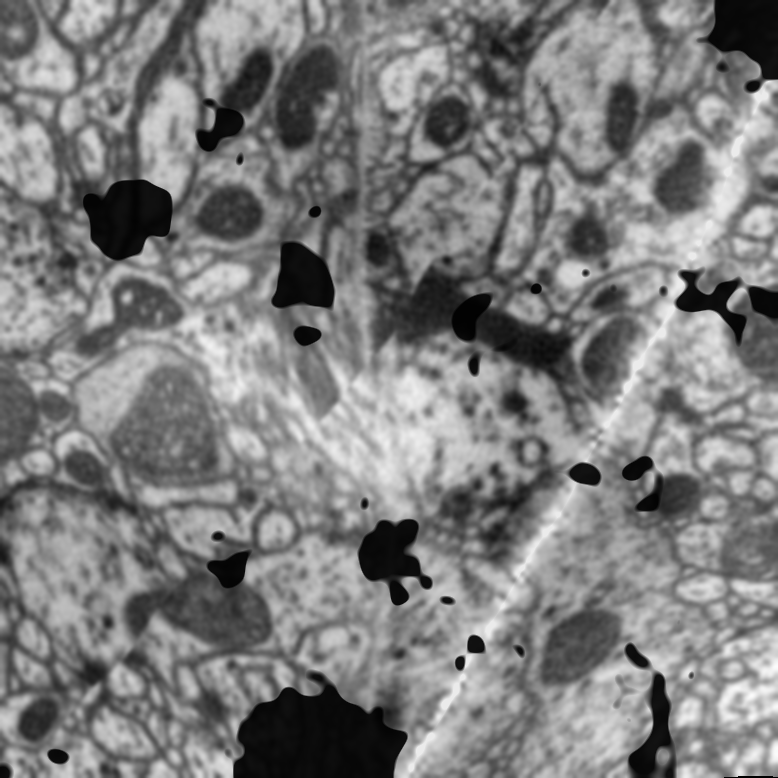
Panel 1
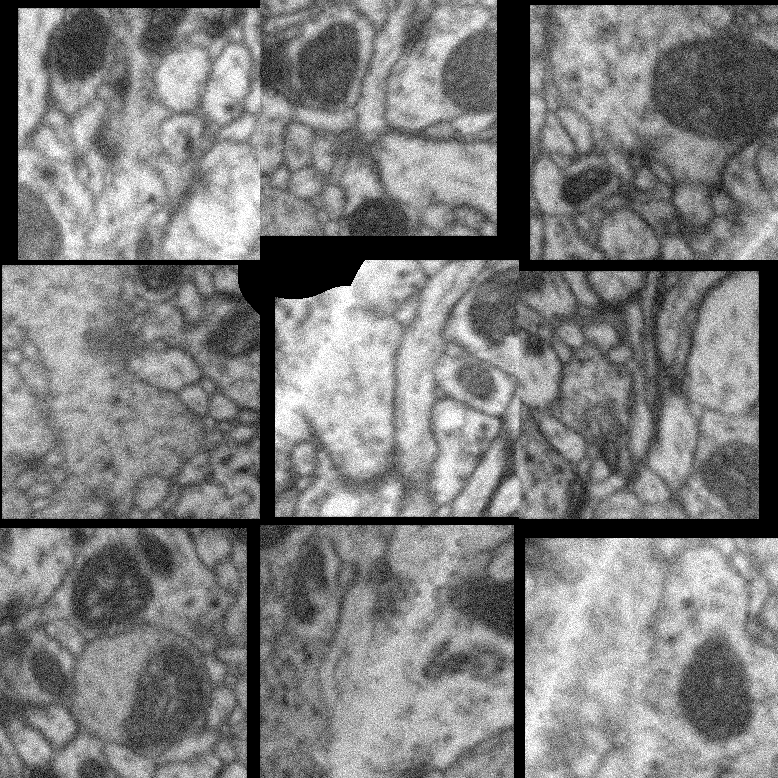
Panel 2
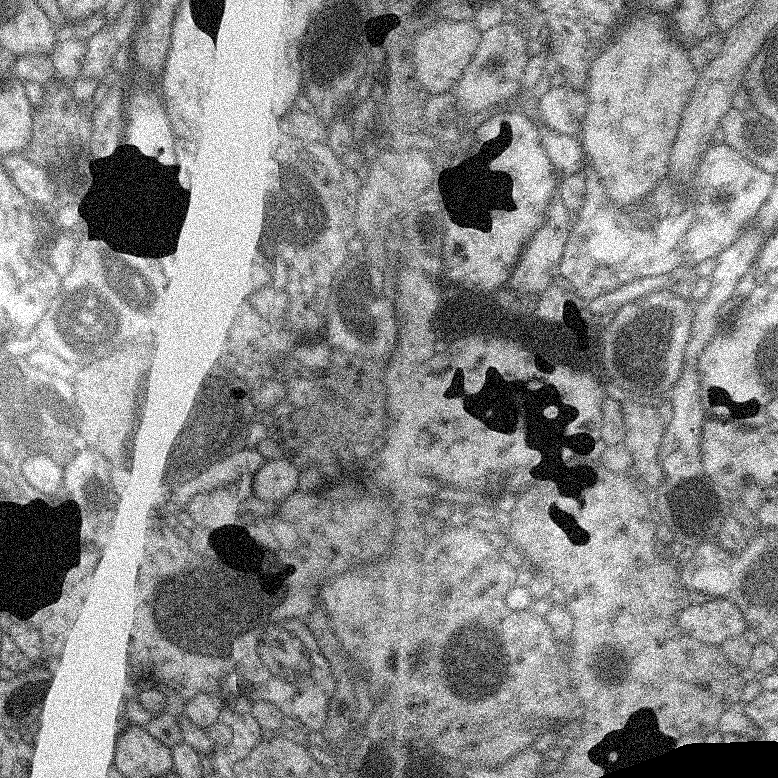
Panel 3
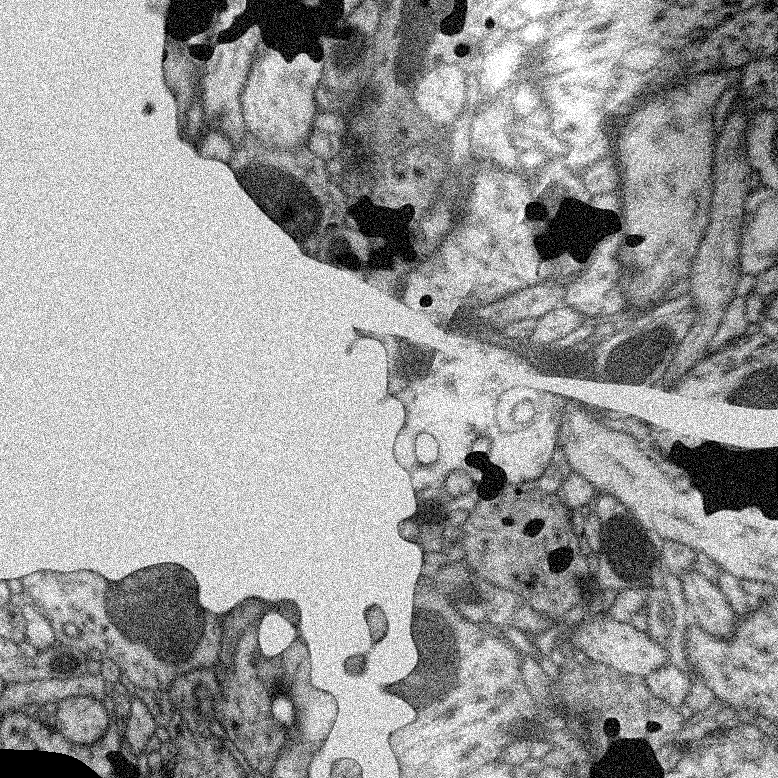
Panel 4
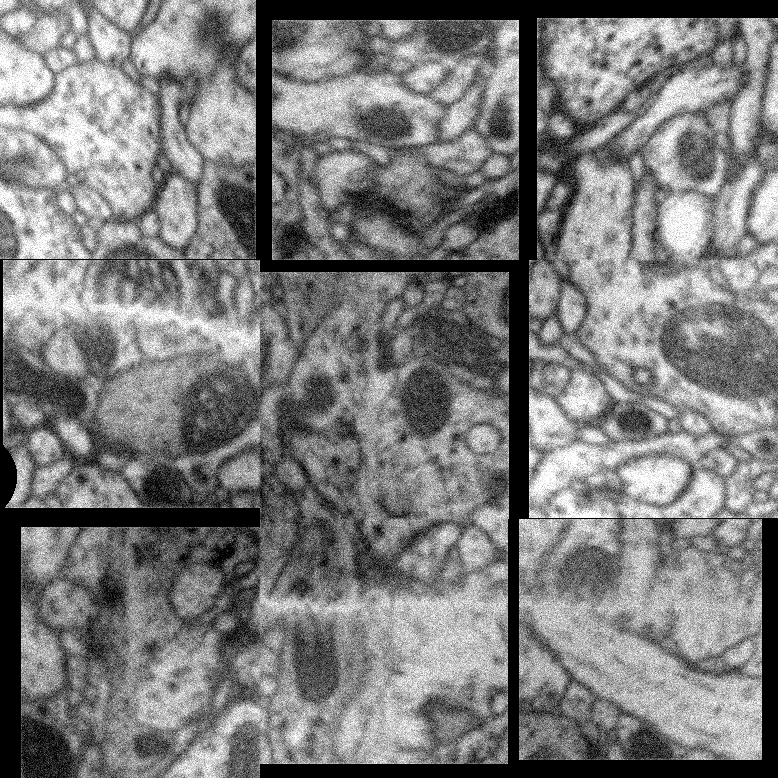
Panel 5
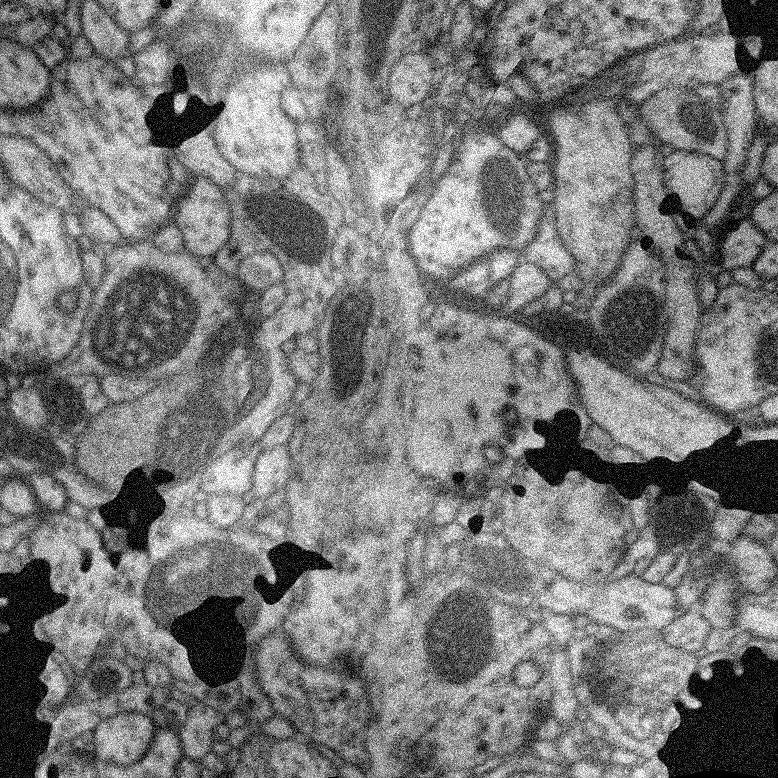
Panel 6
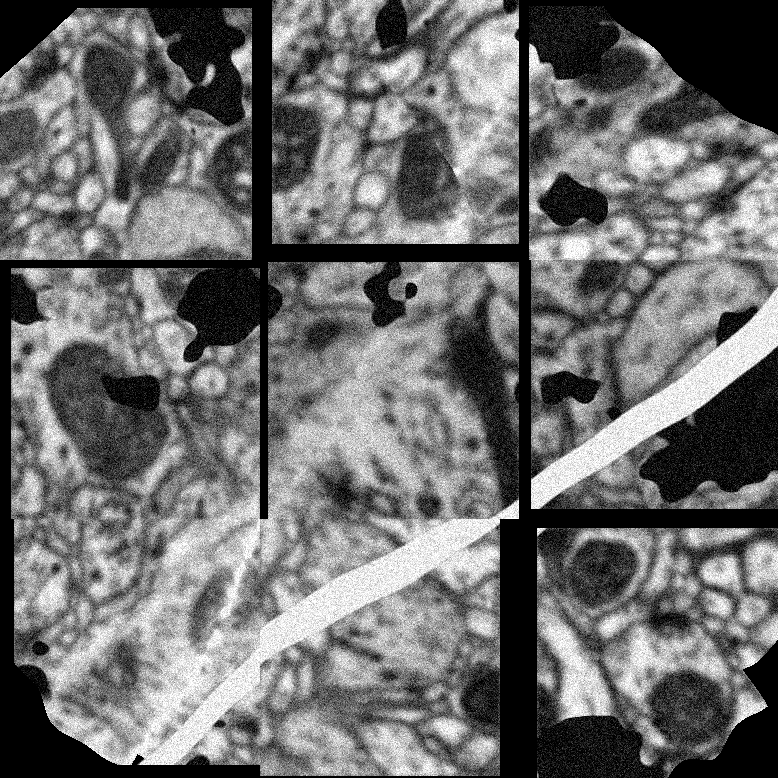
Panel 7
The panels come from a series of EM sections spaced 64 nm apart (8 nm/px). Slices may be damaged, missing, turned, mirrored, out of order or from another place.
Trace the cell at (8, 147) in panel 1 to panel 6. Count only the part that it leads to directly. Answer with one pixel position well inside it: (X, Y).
(3, 71)

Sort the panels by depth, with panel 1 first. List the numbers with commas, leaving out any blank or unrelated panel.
1, 3, 2, 7, 4, 6, 5

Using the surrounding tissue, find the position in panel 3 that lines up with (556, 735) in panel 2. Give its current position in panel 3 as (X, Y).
(340, 703)

